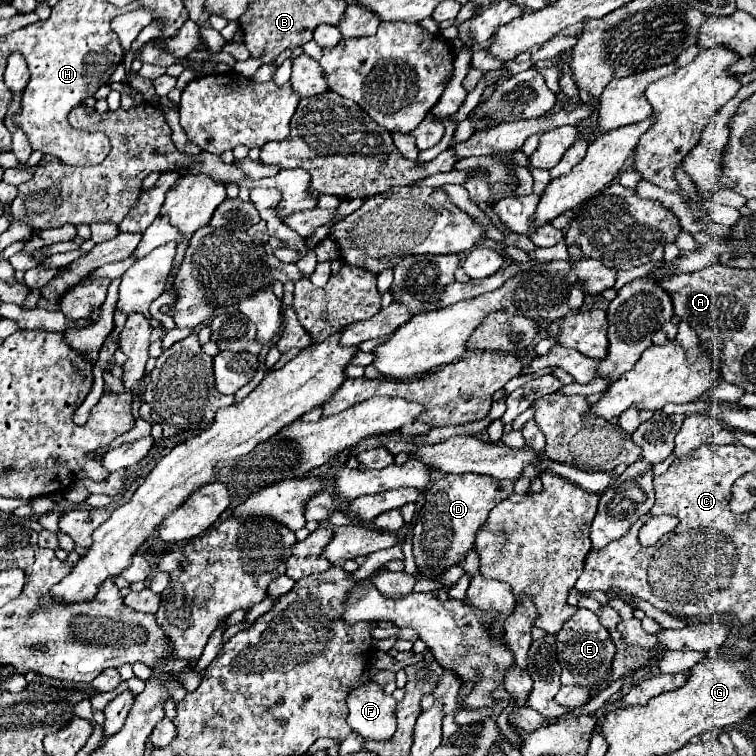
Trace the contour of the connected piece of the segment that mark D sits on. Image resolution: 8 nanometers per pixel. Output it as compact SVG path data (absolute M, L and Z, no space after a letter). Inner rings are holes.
M443 474L425 492L425 504L413 528L413 554L423 578L433 578L449 566L459 564L473 548L477 530L485 524L489 510L513 494L513 482L495 480L485 474Z

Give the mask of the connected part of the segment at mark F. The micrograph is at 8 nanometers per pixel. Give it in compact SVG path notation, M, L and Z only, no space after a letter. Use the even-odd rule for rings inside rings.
M365 682L347 696L347 706L349 706L347 722L363 738L381 740L381 742L391 740L391 736L395 734L395 712L393 712L395 704L397 704L395 698L387 696L377 682Z

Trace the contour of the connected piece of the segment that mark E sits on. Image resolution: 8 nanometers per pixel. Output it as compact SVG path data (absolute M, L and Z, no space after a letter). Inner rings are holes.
M579 608L567 622L563 622L557 634L557 662L561 666L561 682L595 682L603 680L611 672L615 656L615 644L607 628L599 622L597 614L587 608Z

